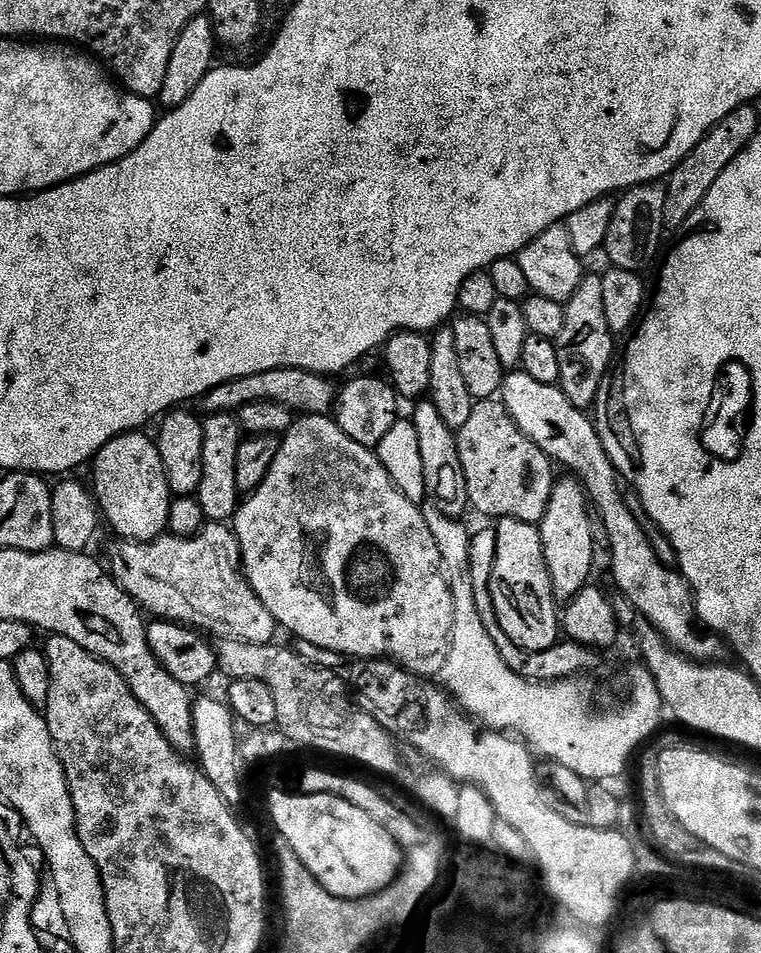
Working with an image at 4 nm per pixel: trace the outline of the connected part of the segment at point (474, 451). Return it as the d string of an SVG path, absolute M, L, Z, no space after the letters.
M499 399L473 403L469 421L457 431L456 445L466 474L469 505L474 512L492 520L518 518L539 525L550 502L554 462L522 434Z

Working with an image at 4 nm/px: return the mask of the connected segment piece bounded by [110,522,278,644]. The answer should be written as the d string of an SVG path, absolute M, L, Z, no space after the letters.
M205 523L194 536L165 534L147 542L120 542L112 552L110 575L145 613L153 612L153 617L192 626L197 616L221 624L229 637L251 644L270 644L277 639L276 619L244 577L240 543L227 523Z

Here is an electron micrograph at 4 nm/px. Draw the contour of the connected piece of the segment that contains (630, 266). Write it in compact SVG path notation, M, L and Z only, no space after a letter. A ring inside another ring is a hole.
M663 183L639 184L637 188L629 188L616 200L614 218L610 222L610 234L606 234L606 242L602 249L603 255L608 255L608 264L613 268L643 273L644 267L656 256L660 248L660 239L666 235L664 226L664 211L666 210L666 187Z

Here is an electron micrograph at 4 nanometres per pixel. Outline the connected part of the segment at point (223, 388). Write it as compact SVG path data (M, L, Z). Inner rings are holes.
M275 368L262 374L250 374L214 386L214 390L210 390L202 398L202 405L204 404L205 413L208 414L217 412L235 414L250 402L278 402L291 408L296 414L326 416L335 409L338 395L337 385L332 385L328 380L331 379L327 375L308 372L304 368Z

